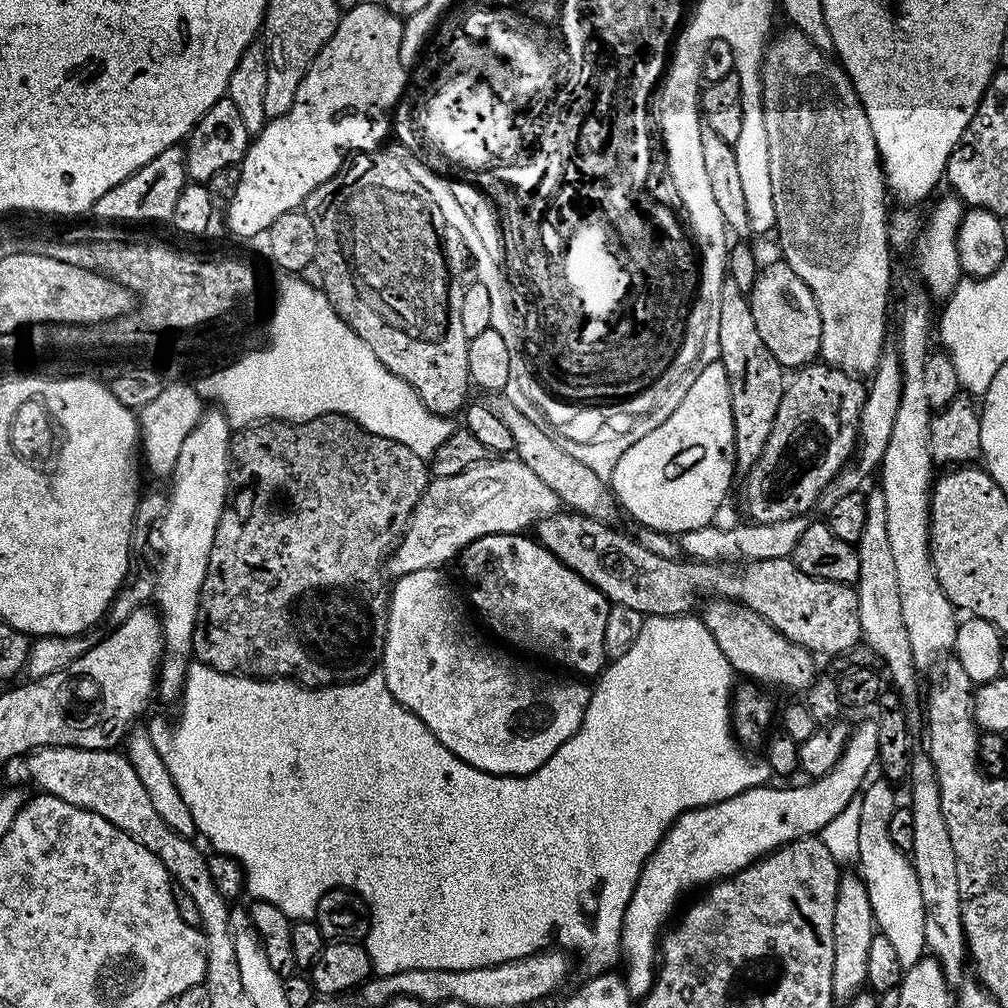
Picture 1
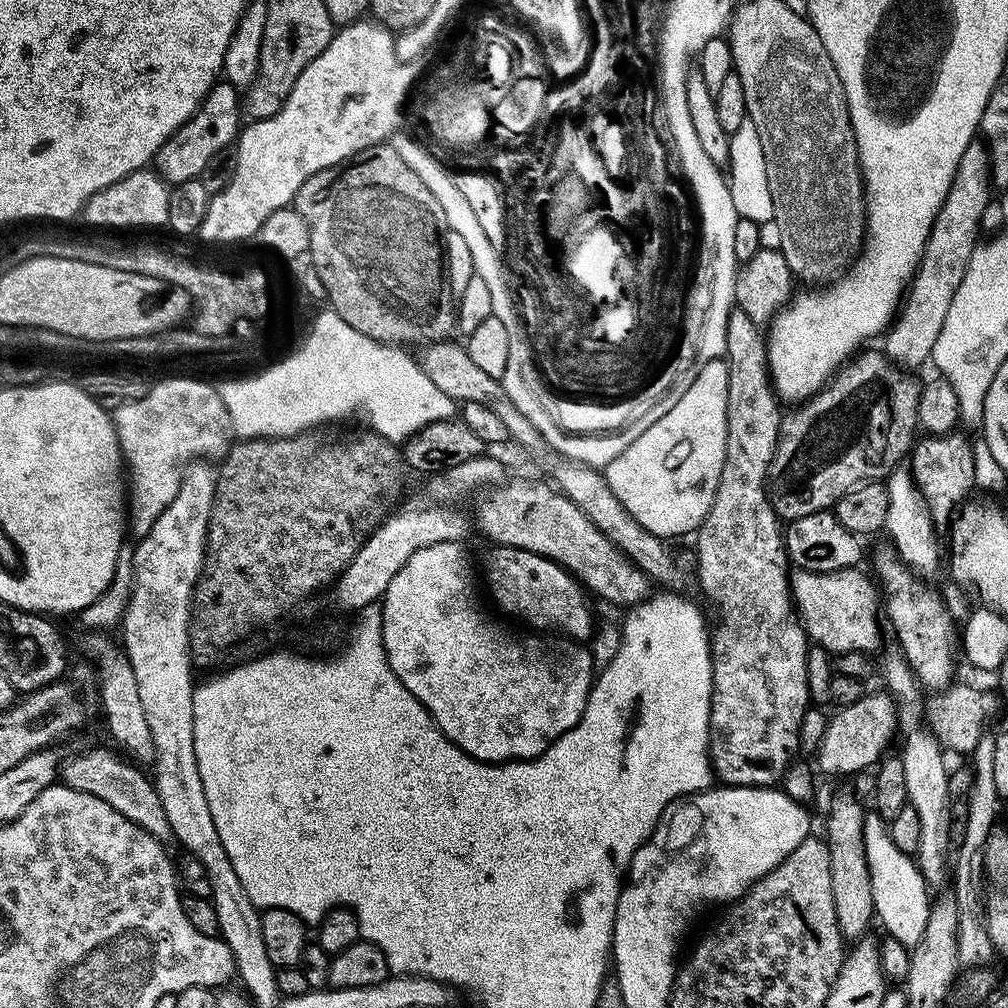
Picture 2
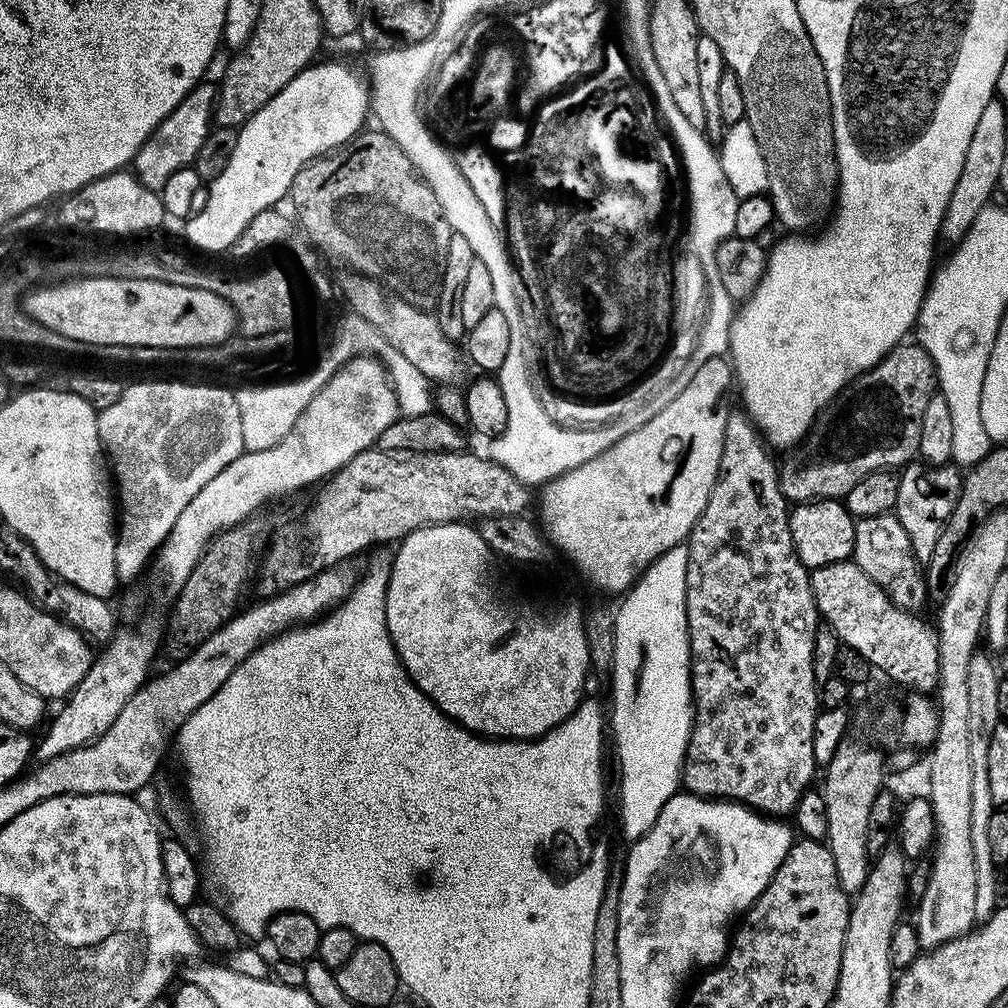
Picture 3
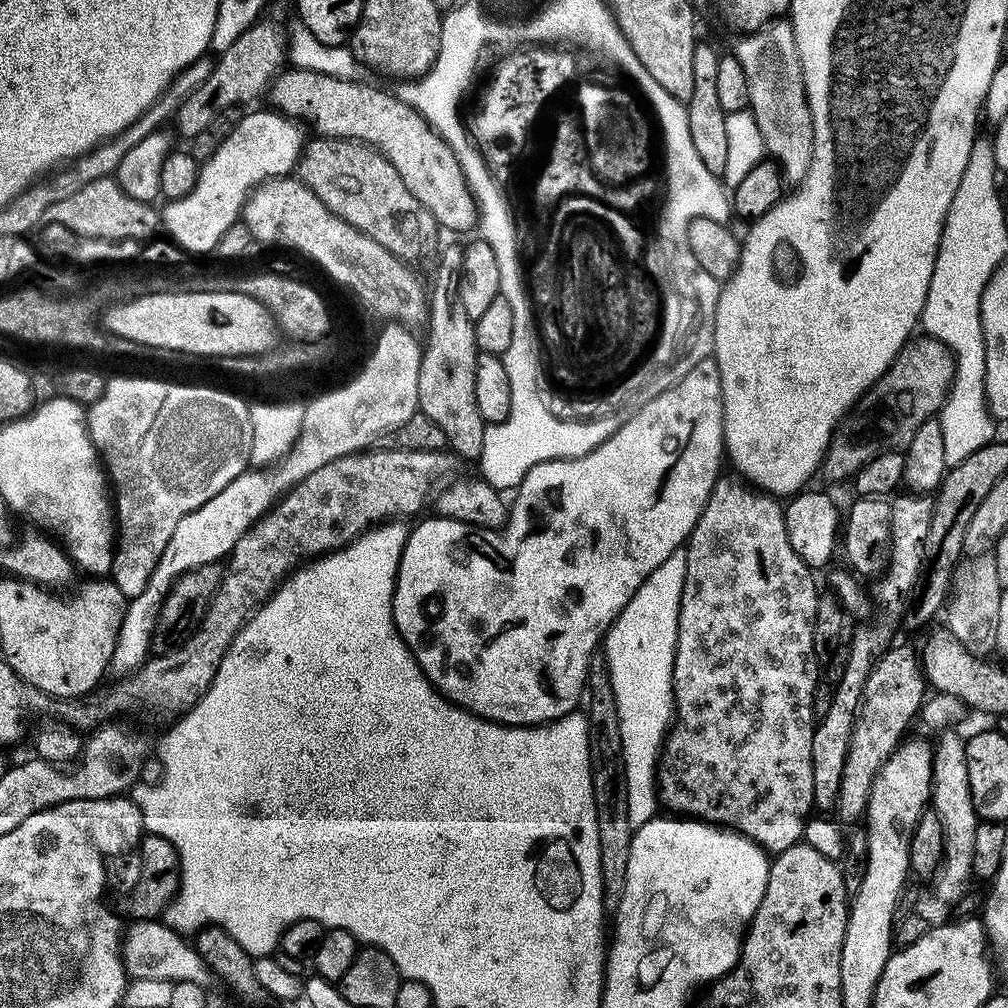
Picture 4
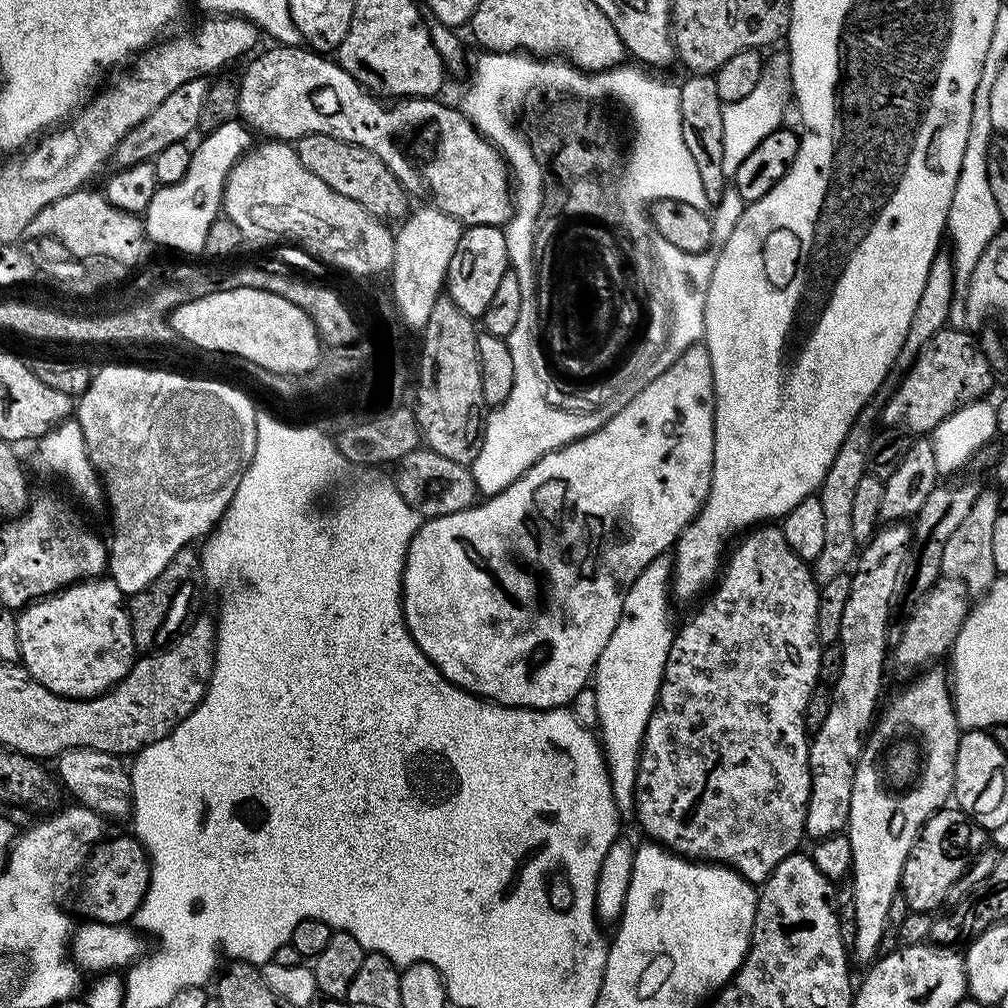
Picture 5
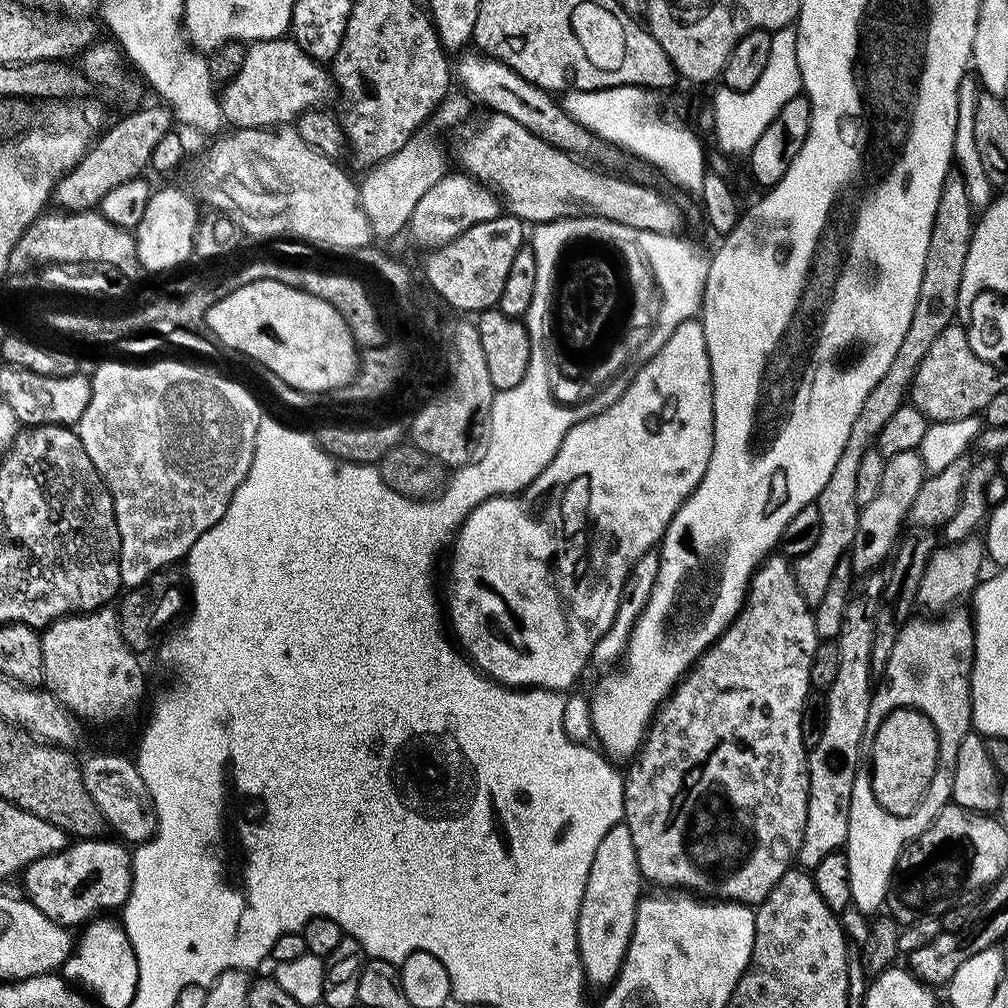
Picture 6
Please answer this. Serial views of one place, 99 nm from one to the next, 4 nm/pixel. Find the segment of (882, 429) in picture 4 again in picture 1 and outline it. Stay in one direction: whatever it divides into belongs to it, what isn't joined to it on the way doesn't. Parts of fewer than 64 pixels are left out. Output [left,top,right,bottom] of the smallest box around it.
[744,362,865,524]

